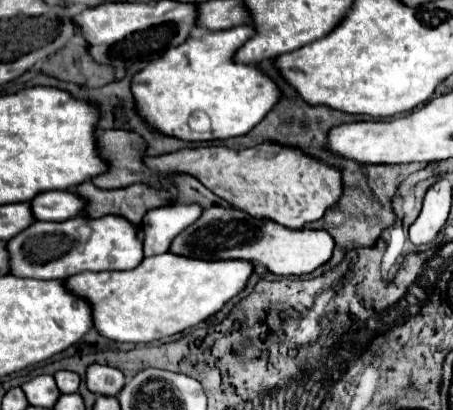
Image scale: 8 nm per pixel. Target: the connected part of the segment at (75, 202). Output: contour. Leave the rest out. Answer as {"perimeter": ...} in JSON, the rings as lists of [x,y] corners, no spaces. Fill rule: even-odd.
{"perimeter":[[[45,191],[35,195],[31,211],[37,221],[63,221],[67,217],[81,215],[83,201],[79,201],[71,191]]]}

